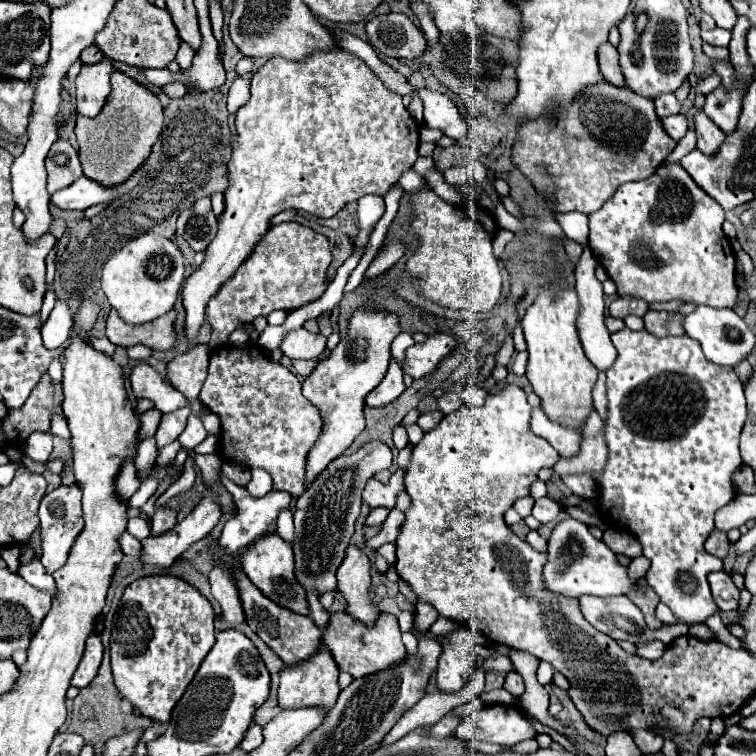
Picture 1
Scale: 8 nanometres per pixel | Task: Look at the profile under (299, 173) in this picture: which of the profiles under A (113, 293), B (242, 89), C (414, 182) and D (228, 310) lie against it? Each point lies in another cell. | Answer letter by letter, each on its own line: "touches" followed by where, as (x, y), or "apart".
A: touches (182, 285)
B: touches (247, 100)
C: touches (401, 174)
D: touches (234, 273)

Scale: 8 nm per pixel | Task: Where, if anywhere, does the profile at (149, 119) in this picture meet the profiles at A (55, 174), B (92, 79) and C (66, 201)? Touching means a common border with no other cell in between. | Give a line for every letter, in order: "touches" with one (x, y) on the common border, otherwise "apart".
A: touches (80, 163)
B: touches (105, 102)
C: touches (111, 186)

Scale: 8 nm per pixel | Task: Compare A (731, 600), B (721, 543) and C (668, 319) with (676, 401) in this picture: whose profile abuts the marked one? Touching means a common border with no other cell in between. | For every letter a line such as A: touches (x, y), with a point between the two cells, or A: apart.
A: touches (710, 587)
B: touches (707, 551)
C: touches (662, 336)

